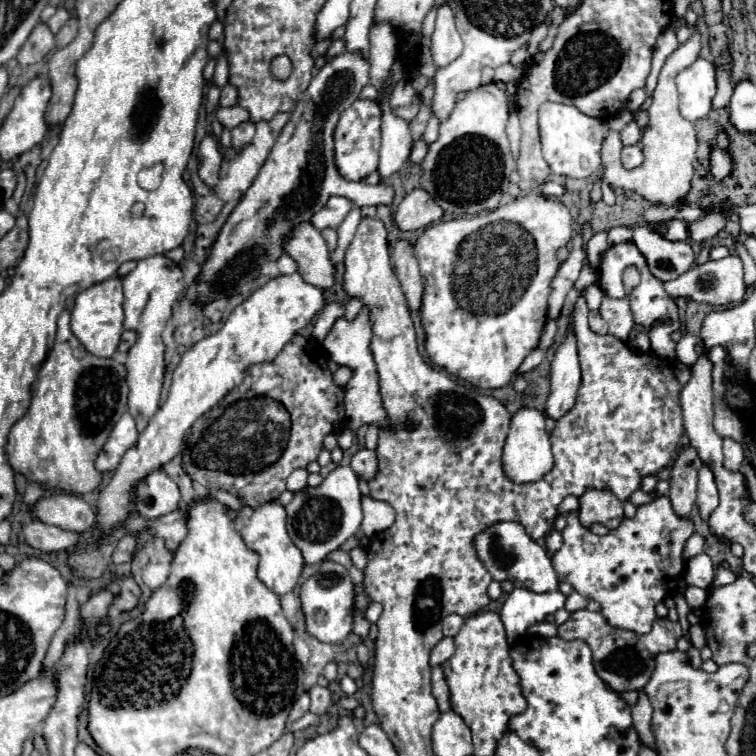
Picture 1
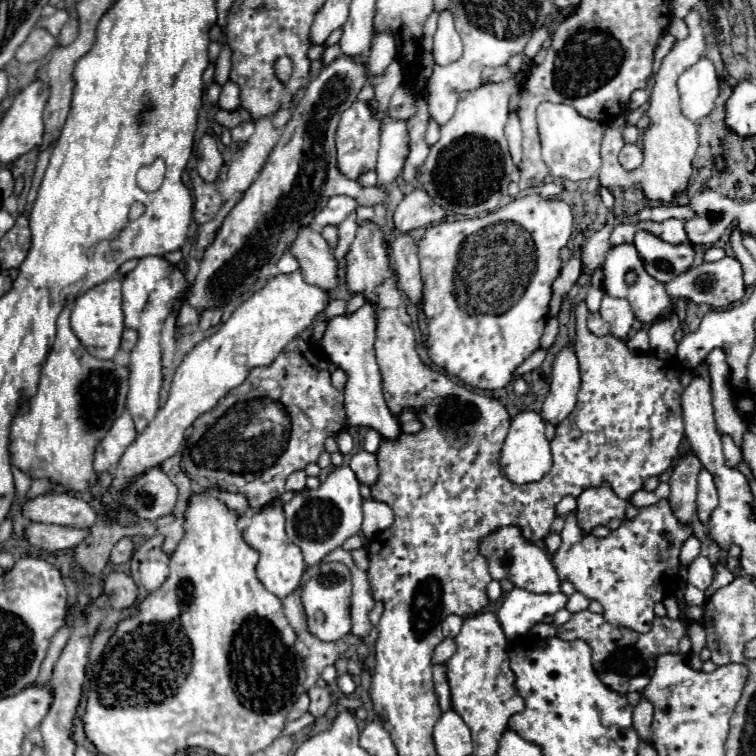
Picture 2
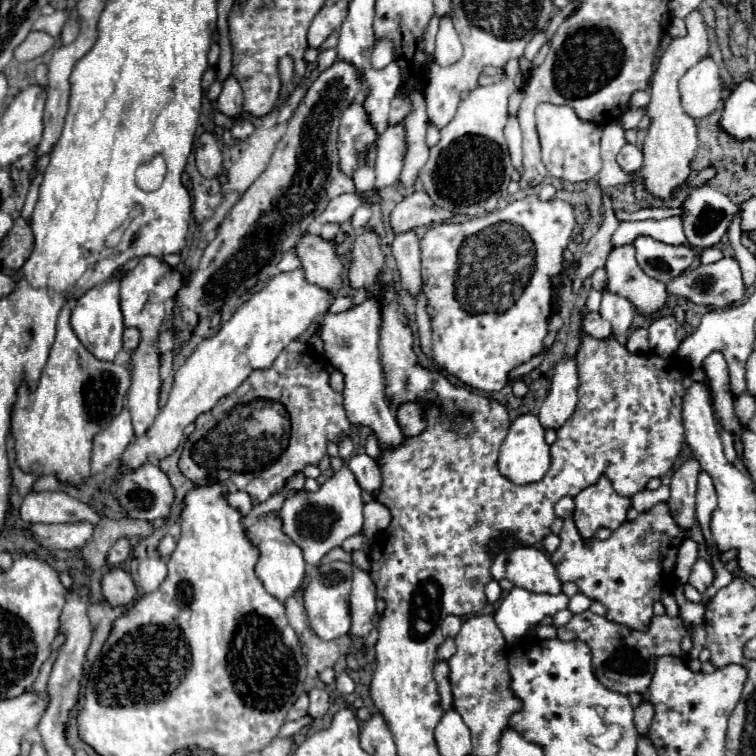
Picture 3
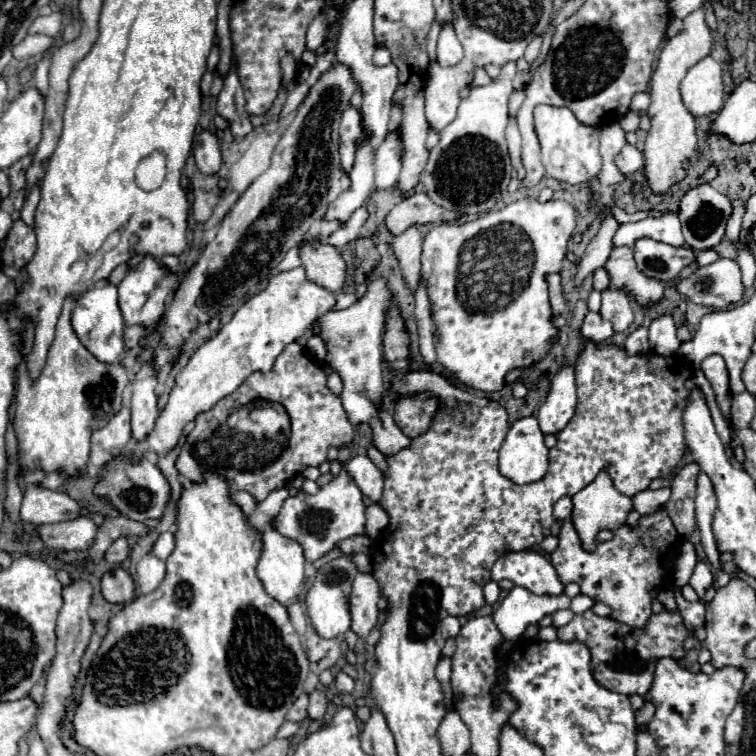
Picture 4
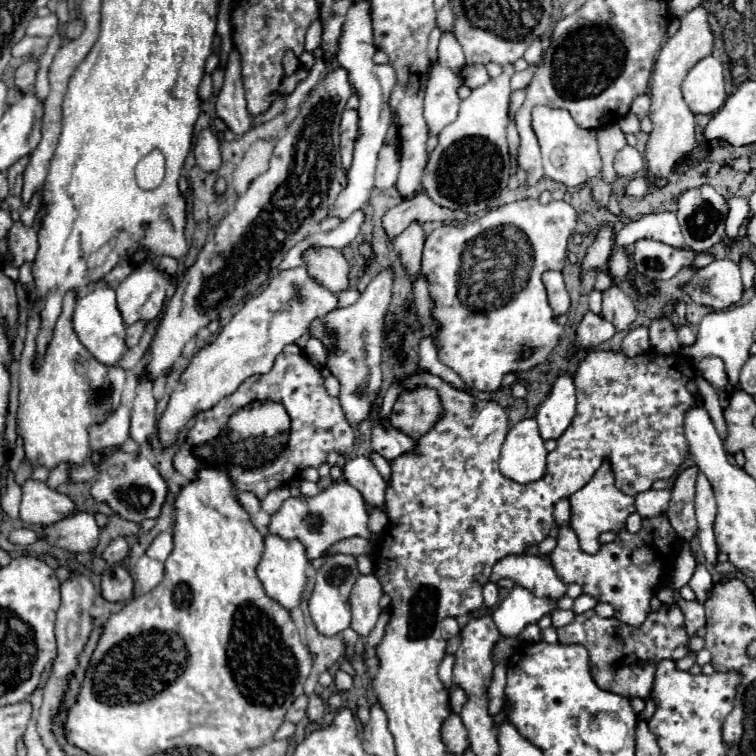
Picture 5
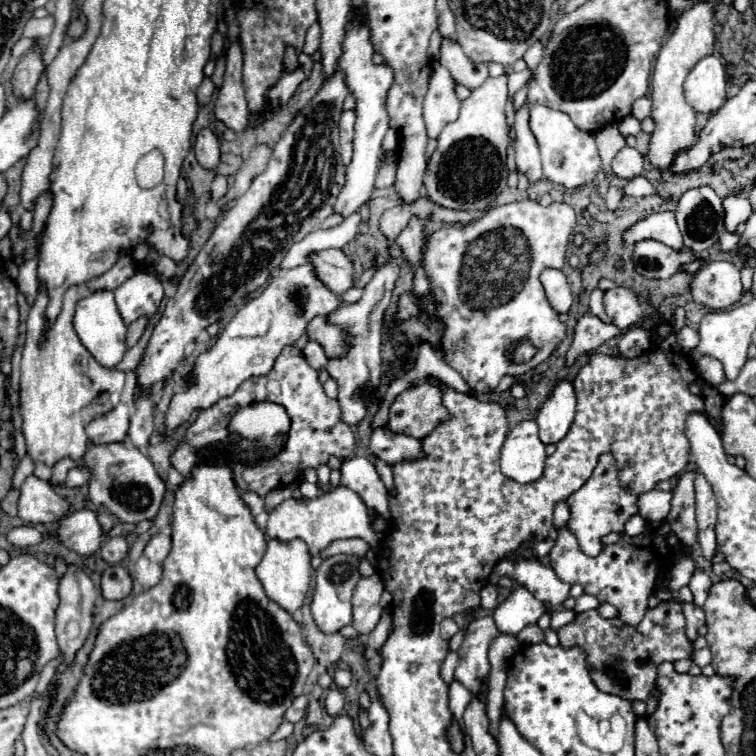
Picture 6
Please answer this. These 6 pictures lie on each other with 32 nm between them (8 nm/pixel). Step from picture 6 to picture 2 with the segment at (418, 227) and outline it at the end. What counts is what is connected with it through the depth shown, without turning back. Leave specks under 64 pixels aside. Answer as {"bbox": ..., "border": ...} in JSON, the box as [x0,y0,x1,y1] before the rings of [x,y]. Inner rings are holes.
{"bbox":[390,234,422,306],"border":[[[400,234],[392,242],[390,250],[398,274],[398,286],[408,296],[412,306],[418,306],[422,300],[422,278],[416,256],[416,242],[408,234]]]}

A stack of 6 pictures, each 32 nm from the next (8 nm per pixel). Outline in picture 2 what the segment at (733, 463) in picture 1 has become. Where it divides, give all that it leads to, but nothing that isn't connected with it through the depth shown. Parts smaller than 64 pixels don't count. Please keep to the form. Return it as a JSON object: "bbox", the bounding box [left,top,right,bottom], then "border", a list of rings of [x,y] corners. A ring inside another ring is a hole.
{"bbox":[722,436,742,468],"border":[[[722,436],[722,444],[724,444],[724,456],[726,456],[726,464],[730,468],[736,468],[742,462],[742,450],[734,444],[734,440],[730,436]]]}

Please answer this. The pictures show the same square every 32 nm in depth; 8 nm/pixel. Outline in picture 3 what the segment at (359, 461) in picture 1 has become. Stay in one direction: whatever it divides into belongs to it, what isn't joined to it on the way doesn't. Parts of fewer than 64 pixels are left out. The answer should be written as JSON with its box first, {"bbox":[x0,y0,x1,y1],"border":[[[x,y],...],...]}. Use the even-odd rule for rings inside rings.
{"bbox":[348,454,382,494],"border":[[[356,454],[350,458],[348,468],[356,476],[356,482],[360,484],[360,488],[366,488],[370,494],[374,494],[380,488],[382,474],[380,474],[380,468],[372,456]]]}

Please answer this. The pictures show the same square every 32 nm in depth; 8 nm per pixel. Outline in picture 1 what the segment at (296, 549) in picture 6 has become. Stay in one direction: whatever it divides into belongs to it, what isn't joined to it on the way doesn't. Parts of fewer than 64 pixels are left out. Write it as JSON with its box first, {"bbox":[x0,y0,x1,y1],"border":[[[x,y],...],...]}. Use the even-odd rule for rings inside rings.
{"bbox":[240,500,304,596],"border":[[[276,500],[262,502],[258,508],[254,508],[248,524],[244,524],[240,528],[240,534],[242,534],[244,544],[250,550],[254,550],[254,552],[260,554],[258,578],[272,592],[276,592],[278,596],[290,592],[296,586],[298,578],[300,578],[300,572],[304,568],[304,560],[302,560],[300,550],[294,546],[294,542],[290,540],[290,536],[286,532],[286,510],[284,510],[284,506],[280,506]]]}

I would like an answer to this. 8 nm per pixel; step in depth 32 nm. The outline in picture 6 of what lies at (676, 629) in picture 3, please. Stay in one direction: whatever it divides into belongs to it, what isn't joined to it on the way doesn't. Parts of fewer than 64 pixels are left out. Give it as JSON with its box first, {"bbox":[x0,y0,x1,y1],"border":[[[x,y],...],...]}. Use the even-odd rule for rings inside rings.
{"bbox":[558,600,692,700],"border":[[[678,600],[660,602],[658,608],[646,612],[648,624],[628,626],[620,618],[606,620],[596,610],[576,614],[574,622],[558,630],[560,644],[564,648],[580,646],[586,652],[586,664],[590,678],[598,690],[616,694],[624,700],[646,700],[654,690],[656,668],[660,662],[676,662],[692,656],[690,640],[684,634],[684,614]]]}

